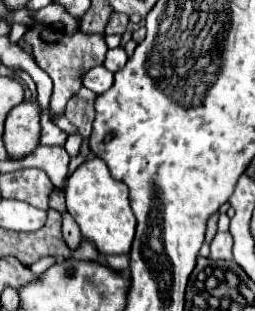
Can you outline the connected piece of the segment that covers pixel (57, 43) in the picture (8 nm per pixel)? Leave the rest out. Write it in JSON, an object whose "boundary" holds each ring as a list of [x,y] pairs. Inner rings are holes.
{"boundary":[[[45,25],[31,27],[25,33],[25,39],[33,49],[37,65],[53,79],[53,95],[51,95],[51,101],[49,101],[49,119],[55,121],[57,115],[65,113],[67,101],[81,87],[83,75],[89,69],[103,65],[103,59],[105,59],[105,53],[107,53],[105,39],[97,37],[97,35],[83,35],[79,31],[73,37],[69,37],[63,31],[55,31],[53,27],[45,27]]]}

